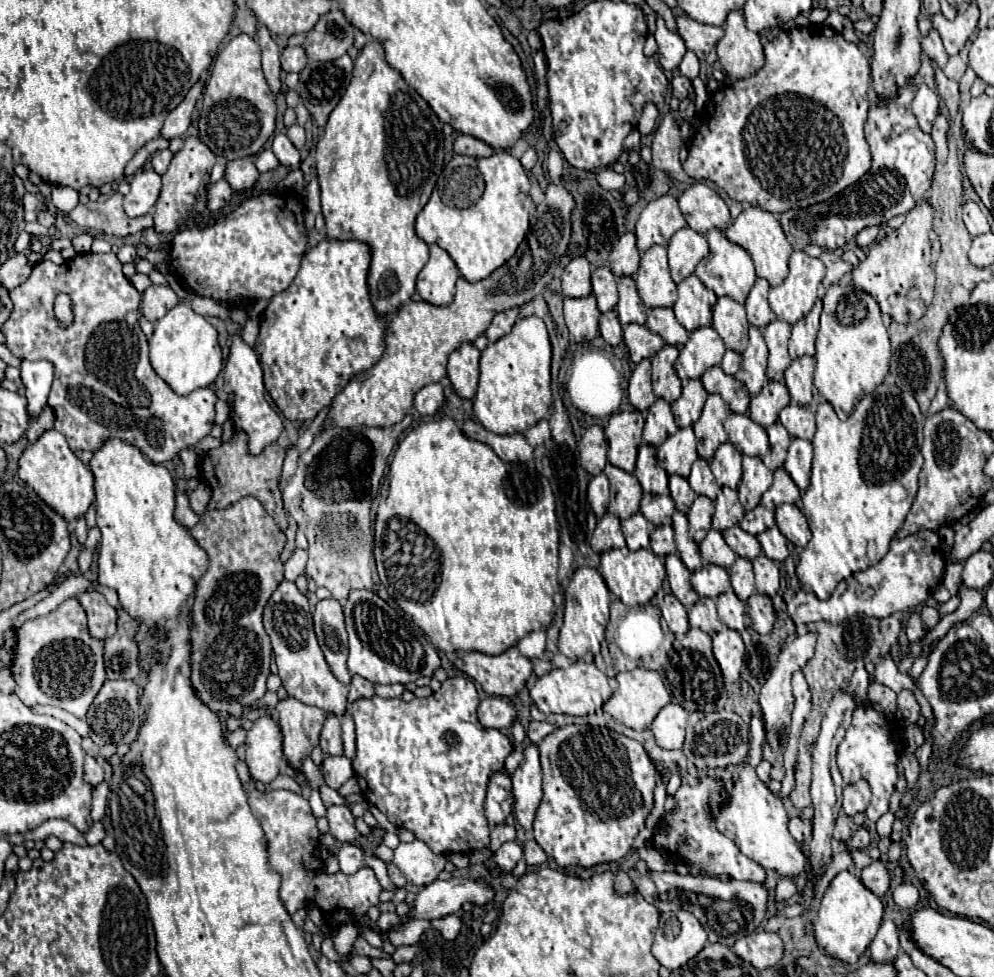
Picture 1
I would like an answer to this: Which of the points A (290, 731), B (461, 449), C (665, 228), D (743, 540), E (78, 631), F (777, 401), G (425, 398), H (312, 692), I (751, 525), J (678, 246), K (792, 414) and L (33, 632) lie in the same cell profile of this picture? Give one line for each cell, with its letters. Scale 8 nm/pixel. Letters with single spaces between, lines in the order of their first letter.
A
B
C
D
E L
F
G
H
I
J
K

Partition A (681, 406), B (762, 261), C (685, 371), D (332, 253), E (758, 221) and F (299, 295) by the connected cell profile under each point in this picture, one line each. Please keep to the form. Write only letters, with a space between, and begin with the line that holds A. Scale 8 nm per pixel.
A
B E
C
D F

